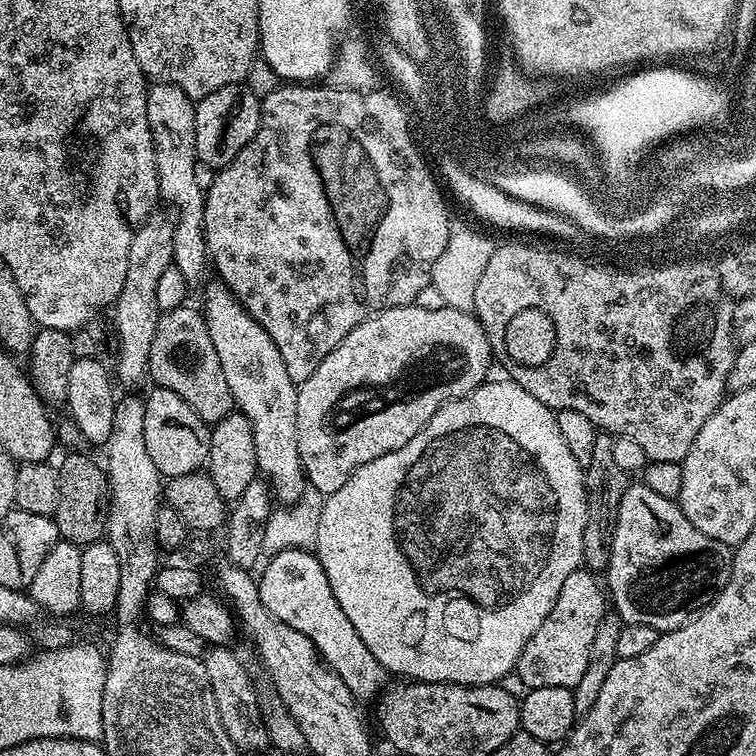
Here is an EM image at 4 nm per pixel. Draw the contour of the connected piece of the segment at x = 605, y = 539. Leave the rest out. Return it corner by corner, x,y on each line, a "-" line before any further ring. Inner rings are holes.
597,435
590,466
584,469
584,493
586,494
586,526
584,527
584,564
592,570
607,569
610,562
612,531
618,518
618,506
622,506
622,494
630,483
629,473
617,465
614,458
614,440
611,435

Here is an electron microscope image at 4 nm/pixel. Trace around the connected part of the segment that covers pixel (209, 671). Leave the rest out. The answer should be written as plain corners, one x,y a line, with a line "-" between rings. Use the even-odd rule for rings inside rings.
212,646
203,653
206,678
210,678
210,690
214,690
218,718
222,718
226,734
230,734
230,742
234,742
234,746
239,748
241,753
260,752
269,747
269,742
262,710
258,706
258,684
252,681
247,666
231,652
232,650
228,646

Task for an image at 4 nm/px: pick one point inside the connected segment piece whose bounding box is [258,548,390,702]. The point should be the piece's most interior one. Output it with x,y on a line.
294,588

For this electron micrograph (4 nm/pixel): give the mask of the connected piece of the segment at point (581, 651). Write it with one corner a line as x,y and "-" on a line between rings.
587,567
576,568
574,574
562,582
562,590
550,614
546,614
546,622
542,622
542,626
534,630
530,642
522,646
514,672
521,676
527,689
542,686
574,689
582,674
586,674
586,662
590,662
590,646
594,634
598,634
598,622
602,622
606,614
606,592
596,576
597,573

